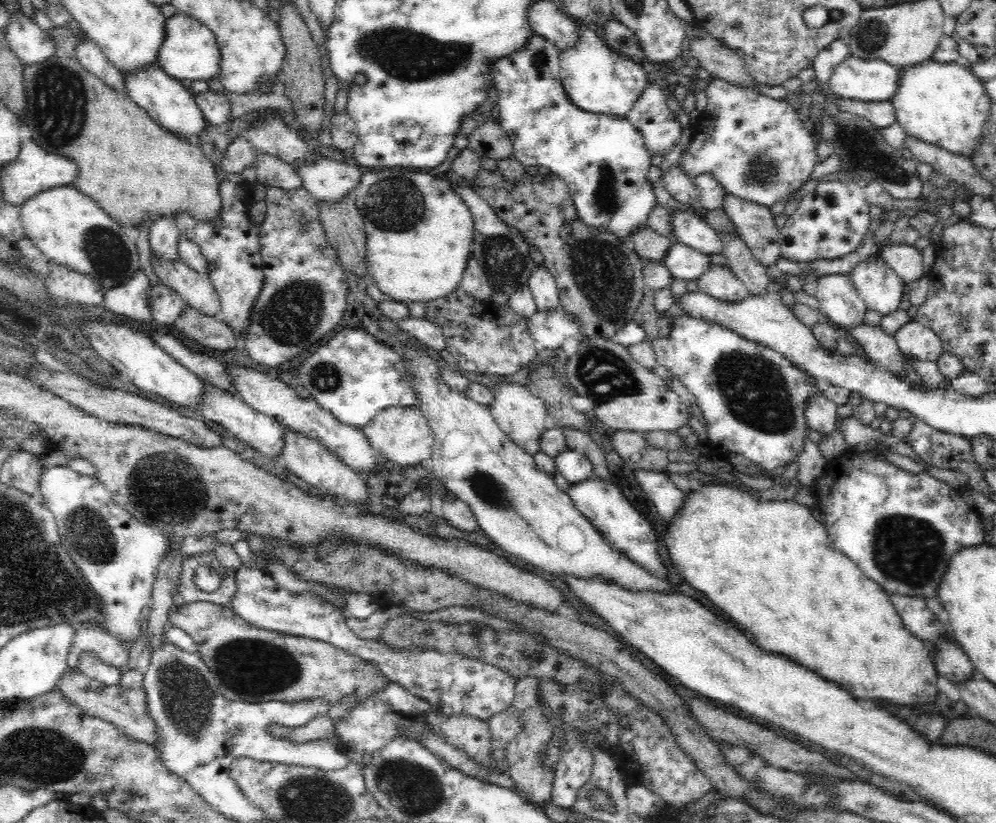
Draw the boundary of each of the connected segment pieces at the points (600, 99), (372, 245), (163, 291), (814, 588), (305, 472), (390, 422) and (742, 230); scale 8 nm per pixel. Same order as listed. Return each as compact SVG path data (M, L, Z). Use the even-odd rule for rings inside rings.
M574 20L578 28L578 44L560 54L560 82L566 90L566 98L572 106L586 114L604 114L624 118L640 100L640 94L648 88L650 78L642 64L634 58L616 54L606 46L600 30L582 20Z
M384 168L384 170L372 170L372 172L362 172L360 180L358 180L358 188L354 190L354 198L356 198L356 206L360 210L360 214L364 216L364 232L368 234L368 240L366 240L366 248L368 248L368 270L372 274L372 278L376 280L376 286L382 294L390 296L392 300L396 302L402 302L402 304L408 304L408 302L440 302L444 300L448 294L452 294L460 282L462 282L462 276L464 276L464 268L468 266L468 260L470 260L470 254L472 254L472 242L474 242L474 220L472 220L472 212L470 208L464 204L464 200L452 192L450 188L450 182L444 182L440 178L434 178L434 176L428 176L428 174L416 174L416 172L408 172L408 170L402 170L402 168Z
M158 284L158 286L152 286L152 292L150 292L150 312L152 312L152 322L156 324L164 324L164 326L170 326L174 324L180 314L186 310L186 302L168 286L164 284Z
M708 484L696 492L686 494L682 510L670 520L670 524L664 530L664 544L668 548L668 554L670 554L670 560L676 568L676 572L690 586L694 586L700 594L704 594L708 598L708 602L712 602L722 612L726 612L734 622L744 626L744 630L748 630L754 636L756 646L762 648L762 652L784 656L786 660L792 660L794 664L816 672L824 680L830 680L832 684L838 684L842 690L850 692L850 696L860 702L864 702L866 698L880 698L880 700L888 700L888 702L900 704L900 706L910 706L910 704L918 706L918 704L926 704L926 702L936 700L936 696L938 696L938 688L936 688L938 670L934 670L934 654L930 654L930 650L926 650L922 646L920 638L916 638L912 632L908 632L904 628L904 622L902 622L900 614L896 612L896 606L894 606L890 594L882 586L878 586L874 580L868 580L848 556L842 556L842 552L838 552L834 548L830 534L828 534L828 528L822 524L822 518L816 514L816 510L806 508L796 502L788 502L788 500L786 502L772 502L764 496L750 496L732 484L722 484L722 486Z
M286 430L282 458L284 458L286 466L290 468L290 472L294 472L294 476L296 476L294 480L296 482L302 478L302 482L308 482L310 486L324 488L328 494L332 494L332 496L344 496L344 500L356 502L356 504L360 504L366 498L370 498L364 476L358 476L354 470L350 470L348 466L344 466L334 456L334 452L328 452L328 448L322 448L316 440L310 440L308 436L302 436L302 432Z
M394 406L386 408L376 414L372 424L364 428L364 436L368 438L370 446L382 452L382 456L390 462L396 464L398 468L416 468L416 466L426 466L432 460L434 454L434 432L430 430L426 418L422 416L418 406Z
M724 194L722 206L732 220L738 236L752 252L754 260L772 272L776 260L780 258L780 230L776 228L770 208L750 204L730 194Z

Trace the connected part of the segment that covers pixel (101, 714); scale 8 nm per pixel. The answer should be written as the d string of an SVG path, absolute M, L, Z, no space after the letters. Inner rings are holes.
M68 668L62 674L62 678L56 682L56 688L60 688L62 694L66 694L66 698L70 702L78 704L88 716L96 716L96 718L116 726L124 734L132 736L134 740L158 748L158 744L160 744L158 730L160 728L156 726L156 720L148 712L148 694L146 694L146 690L124 690L120 686L110 686L110 684L98 682L98 680L82 674L78 668L74 668L74 670Z

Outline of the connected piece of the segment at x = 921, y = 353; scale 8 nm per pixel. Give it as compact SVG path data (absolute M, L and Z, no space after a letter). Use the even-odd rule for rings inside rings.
M908 322L894 334L902 356L914 356L916 360L938 362L944 354L940 338L920 322Z

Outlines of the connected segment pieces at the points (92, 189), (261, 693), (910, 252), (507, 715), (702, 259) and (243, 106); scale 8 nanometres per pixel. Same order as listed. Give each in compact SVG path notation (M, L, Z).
M56 54L44 62L24 66L24 86L28 86L28 110L22 120L24 136L32 138L40 148L50 154L66 156L78 164L76 186L86 196L94 198L98 206L110 214L116 222L132 228L140 228L142 220L156 222L158 218L176 220L176 216L190 216L196 222L218 222L222 218L222 196L216 166L202 154L198 142L178 138L156 124L144 108L128 98L126 92L108 88L100 78L88 72L76 56Z
M192 602L180 608L172 606L168 610L168 620L174 624L174 628L182 628L194 638L198 644L198 654L210 666L220 694L224 694L228 700L250 704L274 700L286 704L322 700L334 708L342 700L348 706L356 706L388 686L384 672L358 656L350 656L348 652L338 650L322 640L256 628L230 608L210 602Z
M884 244L880 250L880 256L886 260L886 264L906 282L920 280L924 276L922 268L922 252L916 246L908 244Z
M510 706L506 712L500 712L492 720L488 720L488 728L492 732L492 758L498 764L498 772L508 774L510 768L504 760L504 748L508 742L514 740L514 736L520 732L518 724L518 712L514 706Z
M672 244L670 250L666 252L666 258L662 262L668 272L672 274L674 280L698 280L702 276L704 270L708 270L712 266L710 256L684 246L684 244Z
M276 86L272 94L226 94L230 102L230 120L236 120L248 112L256 112L260 108L274 108L278 112L292 112L294 102L284 96L284 92Z

